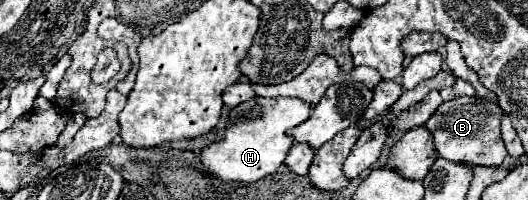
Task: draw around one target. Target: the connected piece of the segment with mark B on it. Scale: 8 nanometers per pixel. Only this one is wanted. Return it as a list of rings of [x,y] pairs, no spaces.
[[[459,96],[455,100],[443,102],[437,112],[429,118],[427,128],[433,134],[433,142],[441,158],[451,162],[467,162],[471,166],[501,166],[507,156],[499,132],[501,114],[503,110],[495,102],[483,100],[479,96]]]

